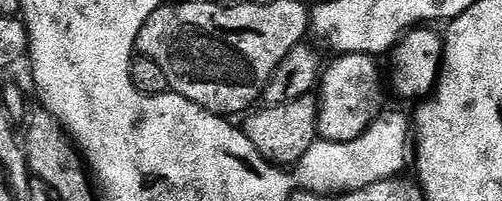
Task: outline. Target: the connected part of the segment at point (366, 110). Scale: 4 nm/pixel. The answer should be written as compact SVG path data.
M352 54L339 55L330 68L323 71L318 88L318 134L321 139L344 143L354 141L367 130L371 123L379 117L385 109L384 105L384 76L380 74L379 64L375 57L368 55Z

